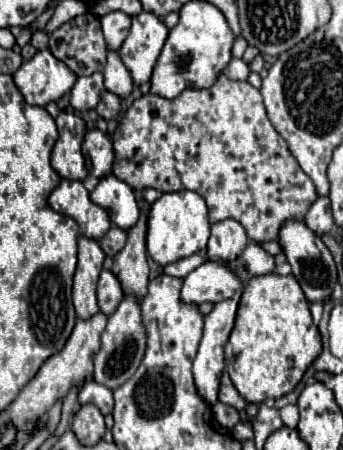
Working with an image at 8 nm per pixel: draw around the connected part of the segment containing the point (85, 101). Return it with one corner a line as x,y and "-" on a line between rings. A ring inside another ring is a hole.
94,73
90,77
78,77
70,91
70,105
76,111
90,111
98,105
102,93
102,73

